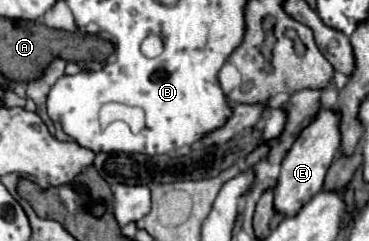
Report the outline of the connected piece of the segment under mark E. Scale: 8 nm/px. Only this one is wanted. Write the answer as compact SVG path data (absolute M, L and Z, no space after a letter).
M321 109L317 119L297 137L297 141L293 143L293 147L289 149L289 153L281 163L281 173L273 191L275 213L281 213L283 217L293 217L313 195L321 191L325 173L333 163L333 157L339 151L339 143L341 143L341 133L337 133L337 121L339 121L337 113L329 109Z

